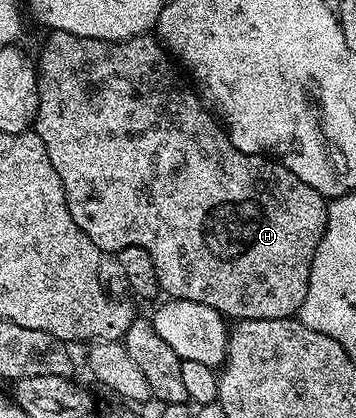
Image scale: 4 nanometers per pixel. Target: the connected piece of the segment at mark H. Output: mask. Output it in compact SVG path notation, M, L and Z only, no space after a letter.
M51 31L48 36L48 39L43 43L43 52L40 53L39 59L37 58L39 104L37 105L33 130L36 135L41 137L41 141L45 141L45 153L49 153L49 161L53 161L53 169L57 169L57 177L61 177L61 185L65 189L65 201L69 205L69 213L73 217L73 221L77 221L77 229L81 229L81 233L85 233L85 237L89 237L89 241L93 241L93 245L103 253L118 253L118 251L126 247L145 249L149 253L149 257L153 257L153 265L157 269L159 289L164 296L172 299L184 299L185 301L204 303L219 311L220 314L231 321L238 321L240 319L289 319L298 316L301 305L305 301L305 293L309 289L311 262L317 253L317 245L321 245L321 237L325 233L328 204L325 196L317 193L317 189L305 185L305 181L301 181L301 177L297 177L285 164L279 162L278 159L266 155L241 153L241 149L237 149L233 145L233 141L228 137L223 124L208 110L202 98L190 86L187 88L185 84L179 83L178 77L175 76L176 64L173 62L172 56L168 54L162 42L154 34L134 35L131 39L121 39L118 41L114 39L77 37L73 33L65 33L64 31Z

